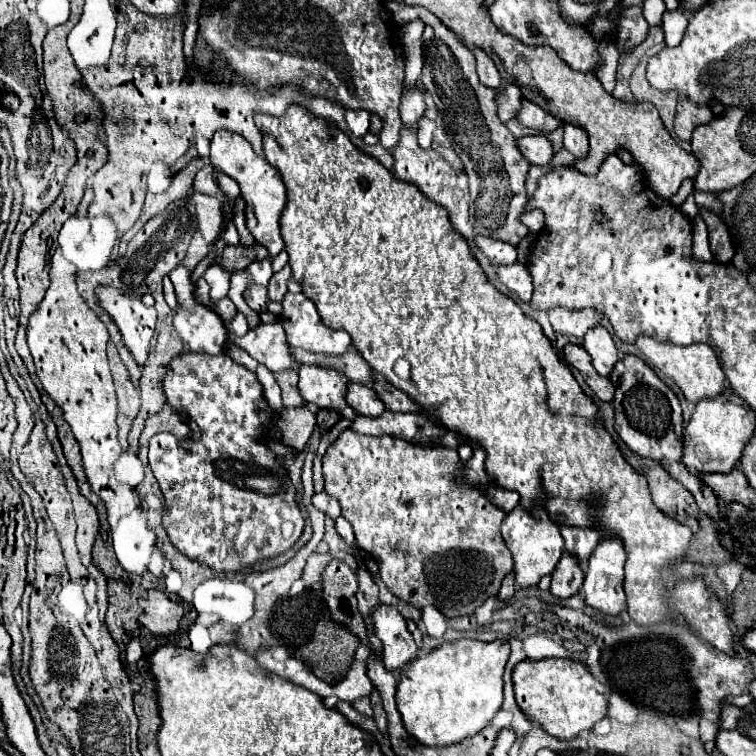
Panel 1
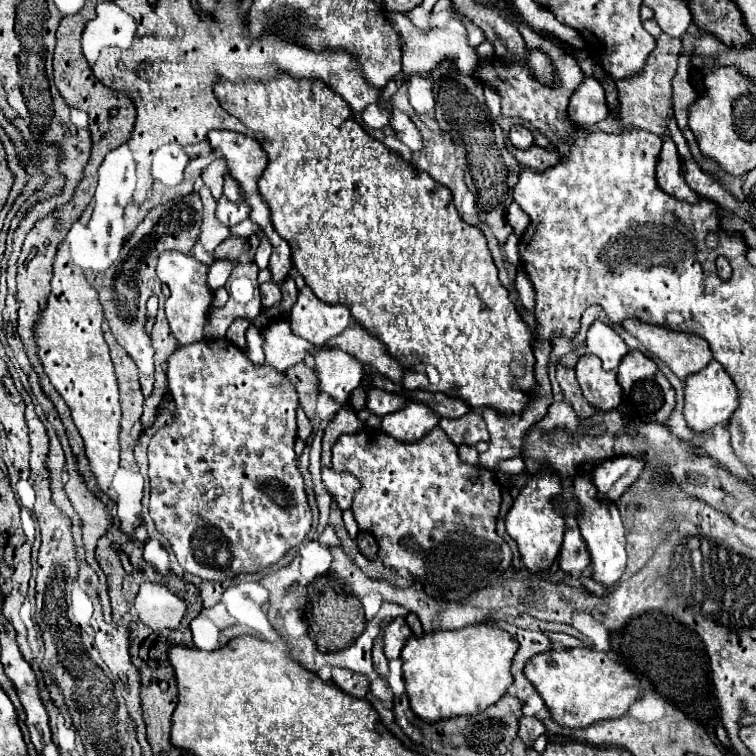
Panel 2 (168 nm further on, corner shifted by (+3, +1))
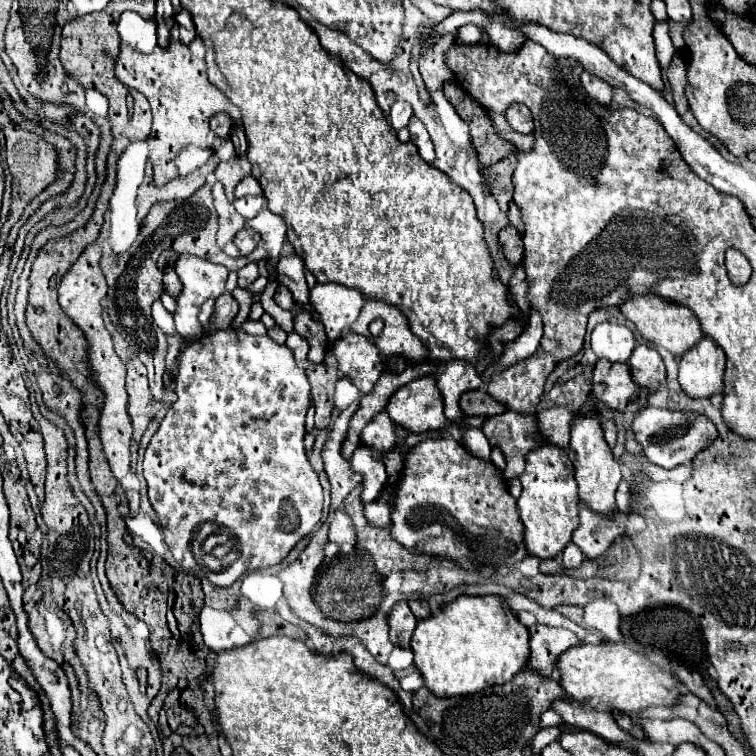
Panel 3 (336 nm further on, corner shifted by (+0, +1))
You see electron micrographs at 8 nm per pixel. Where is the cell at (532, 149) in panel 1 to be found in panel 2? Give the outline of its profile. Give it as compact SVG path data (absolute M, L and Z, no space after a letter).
M514 126L510 130L508 138L510 138L512 146L518 148L518 150L528 150L530 146L534 146L534 136L532 136L532 132L526 126Z

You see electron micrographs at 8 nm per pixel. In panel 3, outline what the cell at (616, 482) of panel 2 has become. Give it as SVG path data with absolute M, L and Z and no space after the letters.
M647 406L643 412L639 412L631 422L631 428L645 450L645 458L663 468L675 468L679 464L691 462L703 448L707 448L719 436L715 424L705 414L653 406Z

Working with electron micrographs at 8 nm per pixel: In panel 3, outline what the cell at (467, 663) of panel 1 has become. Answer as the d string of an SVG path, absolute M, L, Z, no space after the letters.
M461 594L437 614L419 620L411 648L425 686L441 698L459 696L511 680L527 662L529 630L517 620L517 614L503 596Z

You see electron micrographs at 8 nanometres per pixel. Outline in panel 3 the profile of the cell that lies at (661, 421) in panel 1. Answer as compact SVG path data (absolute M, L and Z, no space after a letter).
M639 344L629 360L635 382L649 390L655 390L659 382L665 382L665 364L659 352L647 344Z

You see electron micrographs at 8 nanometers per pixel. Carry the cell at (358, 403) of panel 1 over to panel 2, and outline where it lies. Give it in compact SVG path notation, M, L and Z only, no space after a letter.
M376 386L366 388L366 410L370 410L374 416L386 416L390 412L396 412L406 406L404 396L392 394L386 390L380 390Z

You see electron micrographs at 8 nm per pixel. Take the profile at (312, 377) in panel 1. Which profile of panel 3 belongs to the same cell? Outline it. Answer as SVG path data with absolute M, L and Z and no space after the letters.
M347 332L341 340L333 344L333 354L339 362L339 372L353 380L353 384L363 392L371 392L375 382L385 370L381 352L375 342L367 336Z

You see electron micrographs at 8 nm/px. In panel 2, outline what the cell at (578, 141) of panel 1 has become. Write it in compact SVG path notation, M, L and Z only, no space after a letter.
M586 76L580 88L572 94L568 104L568 118L578 128L594 126L608 116L608 106L604 98L604 88L598 78Z

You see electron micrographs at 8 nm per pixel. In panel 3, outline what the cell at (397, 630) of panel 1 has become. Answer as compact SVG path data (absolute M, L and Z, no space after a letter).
M405 600L397 602L389 614L389 638L395 646L409 648L413 630L417 626L417 618L413 616L409 604Z

